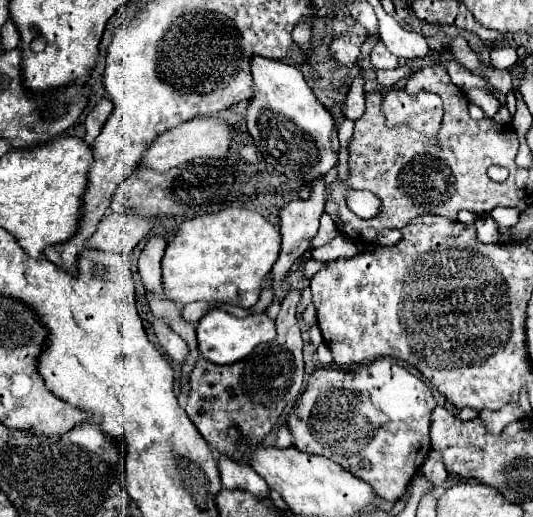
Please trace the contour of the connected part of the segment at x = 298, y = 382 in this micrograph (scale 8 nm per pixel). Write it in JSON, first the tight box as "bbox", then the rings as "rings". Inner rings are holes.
{"bbox":[185,288,303,462],"rings":[[[289,288],[275,320],[277,336],[271,342],[259,344],[247,358],[229,366],[219,366],[201,358],[189,374],[191,394],[185,406],[187,416],[217,456],[225,454],[243,462],[243,452],[263,442],[273,428],[273,418],[277,424],[287,400],[299,398],[303,386],[303,340],[297,326],[299,298],[301,292],[297,288]],[[243,418],[245,426],[241,424]]]}

